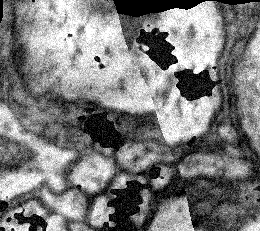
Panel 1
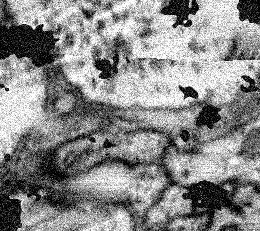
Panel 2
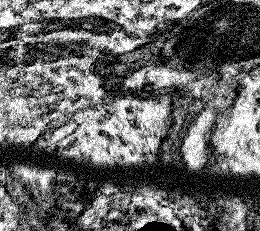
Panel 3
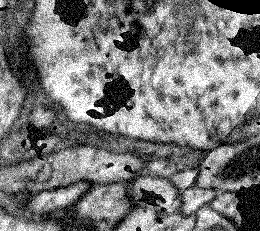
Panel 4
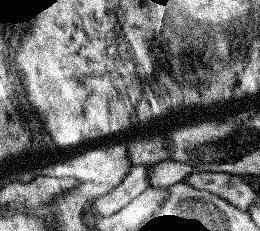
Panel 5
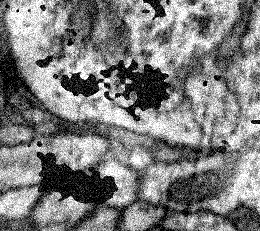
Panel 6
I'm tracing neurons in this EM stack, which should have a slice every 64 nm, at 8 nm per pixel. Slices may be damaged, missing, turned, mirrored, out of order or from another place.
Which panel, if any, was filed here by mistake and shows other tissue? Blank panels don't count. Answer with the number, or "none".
3

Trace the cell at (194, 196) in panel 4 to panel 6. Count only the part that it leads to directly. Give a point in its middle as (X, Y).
(137, 218)

